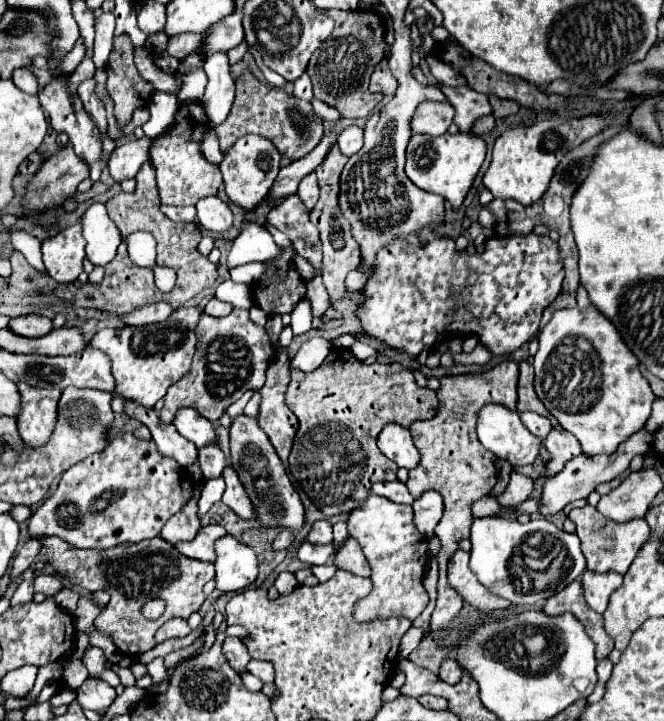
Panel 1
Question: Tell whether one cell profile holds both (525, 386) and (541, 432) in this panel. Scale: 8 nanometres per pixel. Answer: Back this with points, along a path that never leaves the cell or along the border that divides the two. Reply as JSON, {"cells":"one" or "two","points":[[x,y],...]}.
{"cells":"two","points":[[519,413],[533,412],[536,414],[541,414],[542,416],[545,416],[546,418],[548,418],[548,420],[550,420],[551,427],[553,429]]}

